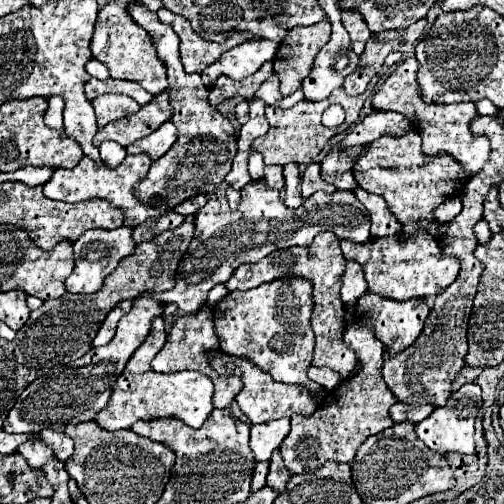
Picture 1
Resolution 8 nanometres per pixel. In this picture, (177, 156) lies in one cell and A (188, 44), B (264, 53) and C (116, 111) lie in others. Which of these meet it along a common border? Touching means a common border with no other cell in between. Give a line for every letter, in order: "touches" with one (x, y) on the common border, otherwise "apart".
A: touches (178, 45)
B: touches (203, 82)
C: apart

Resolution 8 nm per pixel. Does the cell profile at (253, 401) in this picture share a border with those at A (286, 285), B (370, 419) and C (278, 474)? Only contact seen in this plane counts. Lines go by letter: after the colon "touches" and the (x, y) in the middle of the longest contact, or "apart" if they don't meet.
A: touches (270, 375)
B: touches (308, 415)
C: apart

